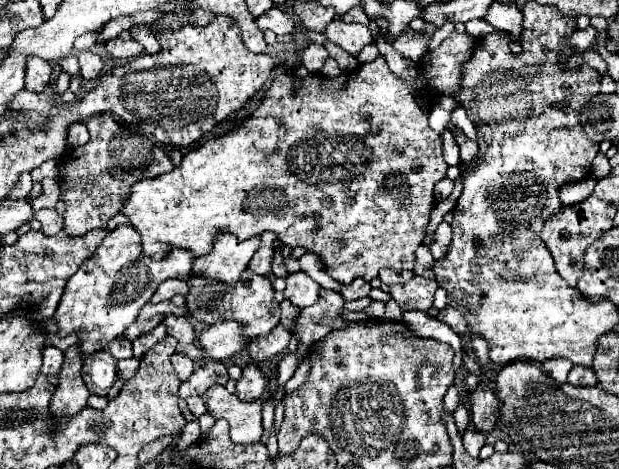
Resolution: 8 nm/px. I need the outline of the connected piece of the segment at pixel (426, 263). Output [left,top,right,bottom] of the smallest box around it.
[413,246,435,278]

